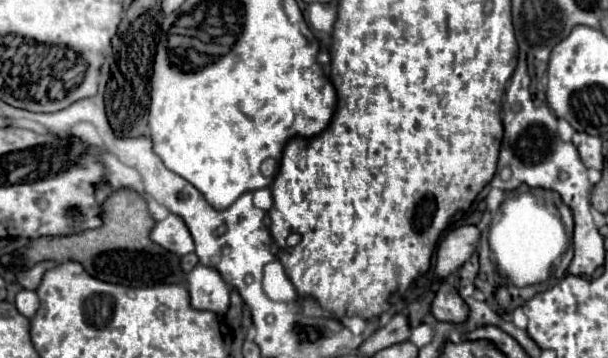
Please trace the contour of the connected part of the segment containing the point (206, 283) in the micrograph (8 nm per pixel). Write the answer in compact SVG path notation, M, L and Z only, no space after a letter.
M198 264L188 274L188 290L190 302L196 310L210 310L220 316L226 314L230 304L230 288L224 278L220 278L218 270Z

